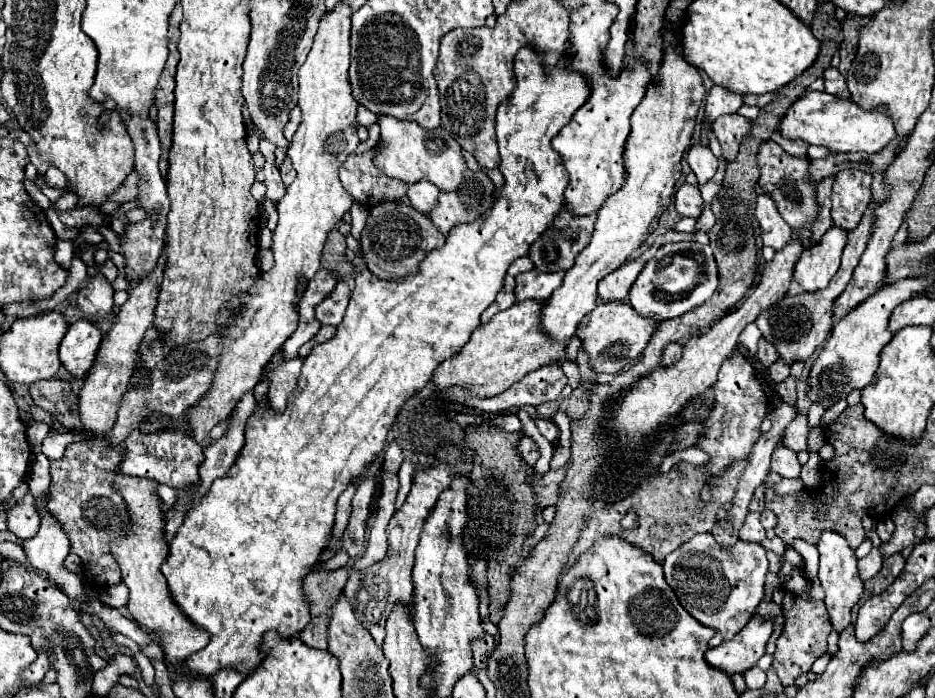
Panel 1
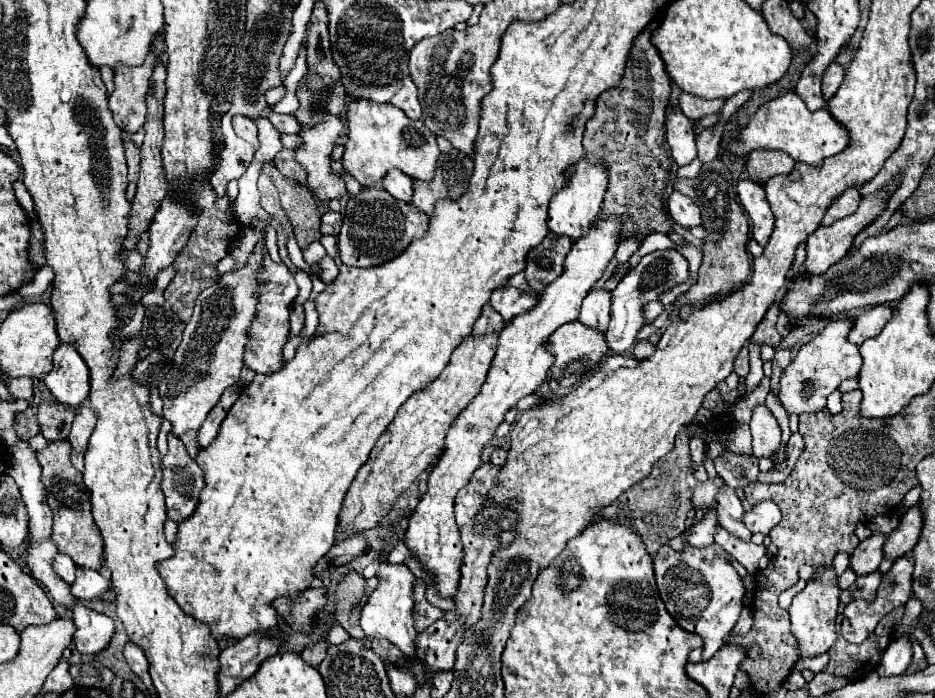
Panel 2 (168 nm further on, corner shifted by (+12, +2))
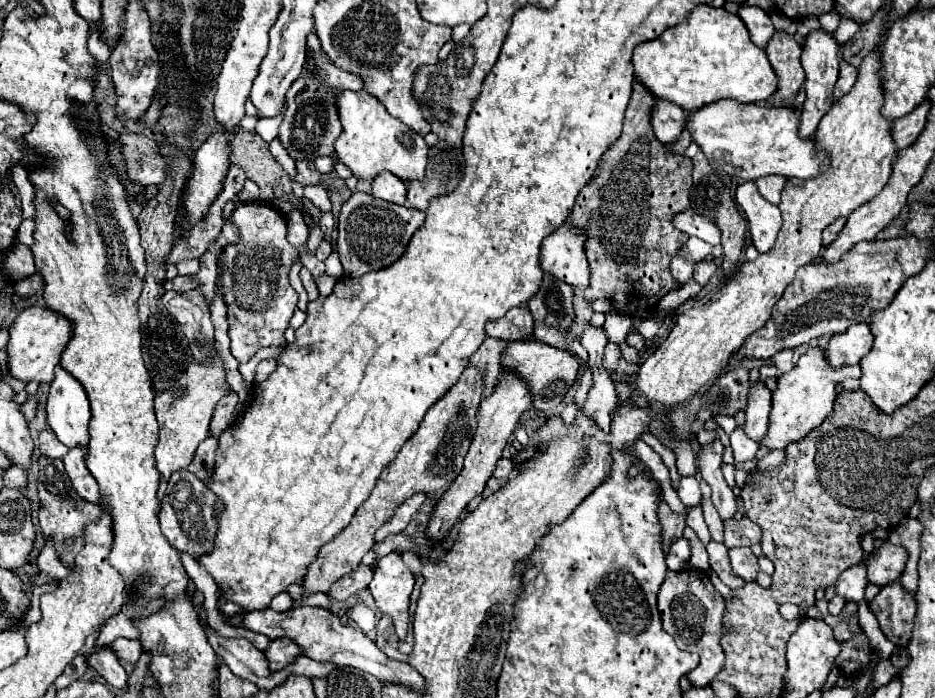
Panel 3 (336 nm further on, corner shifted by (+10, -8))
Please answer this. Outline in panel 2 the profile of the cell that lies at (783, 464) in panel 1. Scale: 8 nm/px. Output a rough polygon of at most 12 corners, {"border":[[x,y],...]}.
{"border":[[767,406],[751,414],[753,454],[771,458],[781,428]]}

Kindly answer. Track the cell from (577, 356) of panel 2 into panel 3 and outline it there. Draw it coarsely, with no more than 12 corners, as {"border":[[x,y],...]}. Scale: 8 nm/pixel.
{"border":[[545,342],[507,344],[501,366],[531,384],[533,408],[561,404],[581,370]]}

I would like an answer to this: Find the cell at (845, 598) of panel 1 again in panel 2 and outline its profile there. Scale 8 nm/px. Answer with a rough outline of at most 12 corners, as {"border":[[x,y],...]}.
{"border":[[833,568],[795,594],[789,616],[799,658],[837,640]]}

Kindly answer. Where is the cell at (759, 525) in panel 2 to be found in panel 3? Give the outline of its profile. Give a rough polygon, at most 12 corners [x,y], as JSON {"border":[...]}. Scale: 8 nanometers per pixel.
{"border":[[747,516],[725,522],[725,546],[761,544],[761,526]]}

